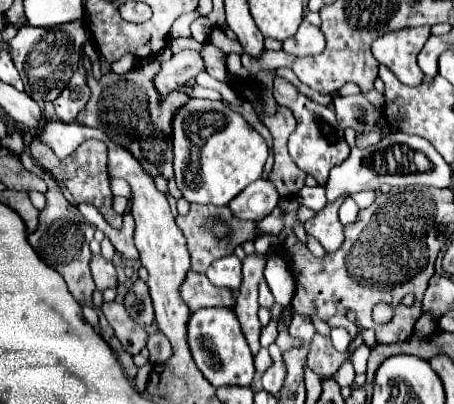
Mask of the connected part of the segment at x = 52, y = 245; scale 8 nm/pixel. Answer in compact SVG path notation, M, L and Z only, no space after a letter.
M22 152L22 162L24 166L38 174L46 184L48 184L48 192L46 192L46 200L48 200L48 206L40 212L40 226L34 234L28 236L28 242L32 244L32 248L38 252L38 256L48 264L52 266L54 270L58 270L66 284L68 284L68 290L72 292L72 296L80 302L80 304L88 304L92 306L92 292L94 292L94 280L90 276L90 258L92 258L92 252L88 248L90 240L94 238L94 226L86 220L86 222L70 222L70 220L76 220L76 210L70 206L70 202L64 198L64 194L60 192L60 186L58 182L52 178L52 176L46 176L46 172L32 164L30 160L30 154L28 152Z

